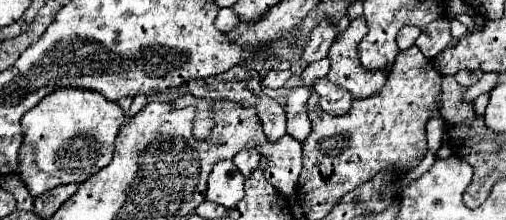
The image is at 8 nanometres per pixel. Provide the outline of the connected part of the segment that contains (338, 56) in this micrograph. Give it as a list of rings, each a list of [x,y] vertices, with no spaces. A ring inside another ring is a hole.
[[[363,17],[353,19],[329,49],[331,71],[327,79],[337,87],[347,89],[355,99],[367,99],[379,93],[387,79],[387,71],[363,69],[357,59],[357,45],[365,33],[367,25]]]

